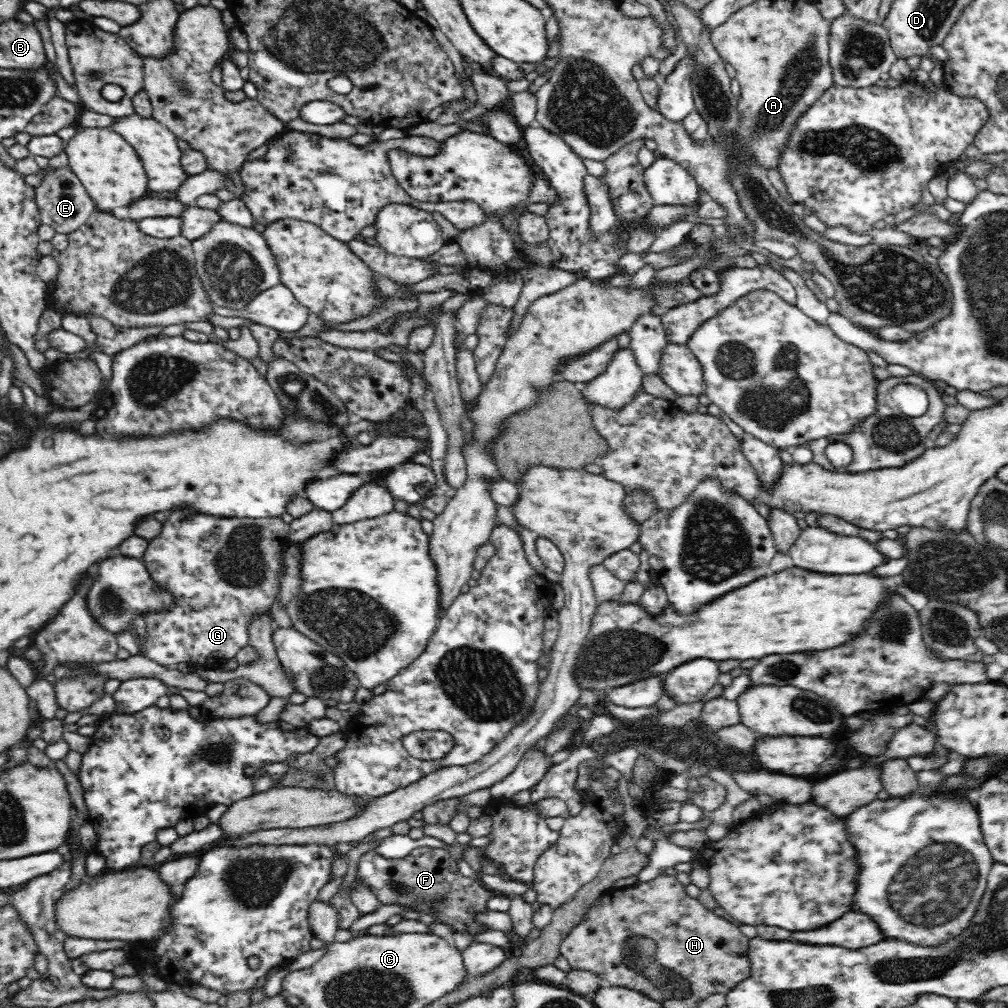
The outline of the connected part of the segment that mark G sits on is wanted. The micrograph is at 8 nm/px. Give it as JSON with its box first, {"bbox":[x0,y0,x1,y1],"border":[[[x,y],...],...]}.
{"bbox":[136,506,288,668],"border":[[[186,506],[180,510],[186,510],[188,516],[168,516],[162,532],[148,541],[144,554],[138,558],[150,573],[155,588],[172,593],[174,599],[168,608],[143,613],[147,634],[136,638],[138,654],[167,667],[178,668],[190,662],[220,667],[248,644],[246,624],[250,616],[267,612],[280,590],[280,562],[276,554],[288,544],[288,524],[280,518],[214,518],[208,514],[202,516]]]}

